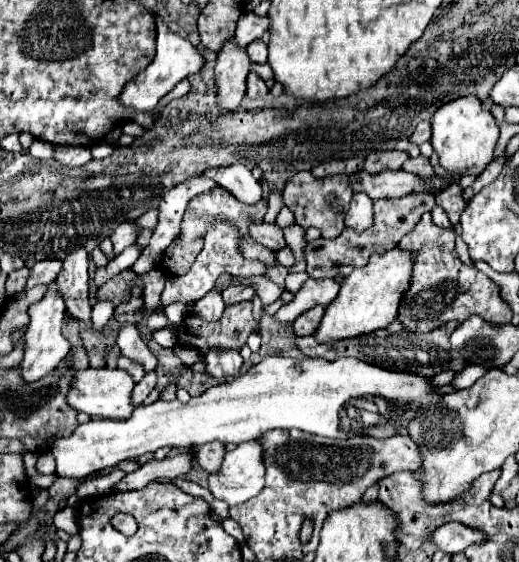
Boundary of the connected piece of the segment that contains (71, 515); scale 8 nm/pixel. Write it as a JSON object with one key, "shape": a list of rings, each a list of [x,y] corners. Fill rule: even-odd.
{"shape":[[[64,507],[62,511],[58,511],[54,515],[54,527],[66,531],[68,535],[76,535],[78,533],[78,511],[72,507]]]}

